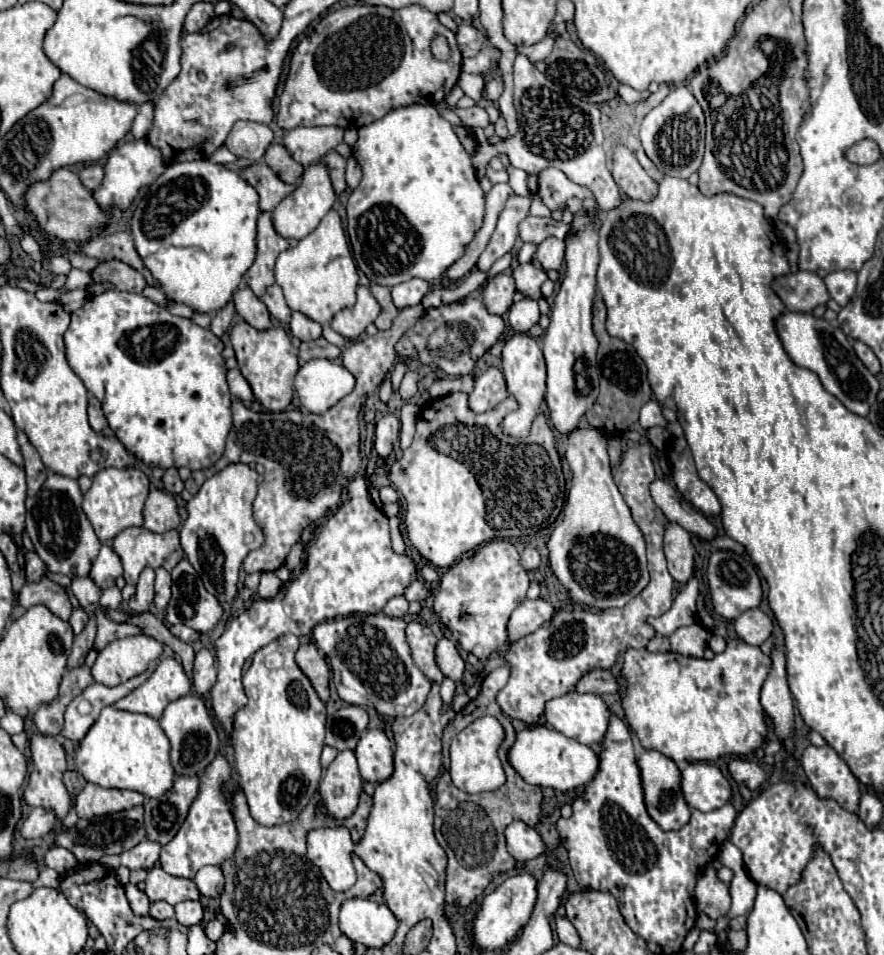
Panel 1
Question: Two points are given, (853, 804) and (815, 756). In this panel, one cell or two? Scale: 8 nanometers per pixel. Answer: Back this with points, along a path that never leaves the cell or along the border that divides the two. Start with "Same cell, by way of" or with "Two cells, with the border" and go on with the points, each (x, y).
Same cell, by way of (841, 782)

